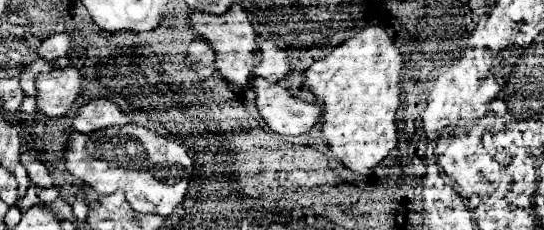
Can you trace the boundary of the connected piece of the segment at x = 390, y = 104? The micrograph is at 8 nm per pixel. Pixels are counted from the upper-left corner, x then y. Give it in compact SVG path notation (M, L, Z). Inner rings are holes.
M367 26L353 38L335 46L335 50L313 62L305 70L305 86L313 90L313 94L323 102L323 142L331 146L337 158L357 174L369 174L373 166L377 166L385 158L385 150L395 146L397 142L397 120L395 114L399 110L401 98L401 70L403 70L403 54L399 52L395 40L381 26Z

